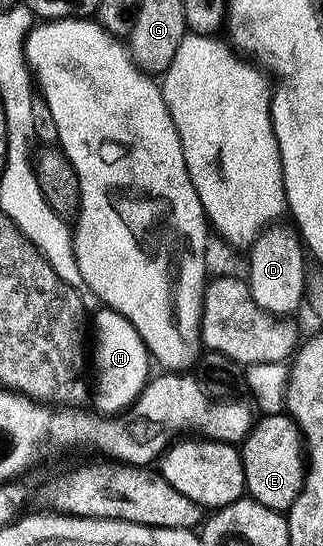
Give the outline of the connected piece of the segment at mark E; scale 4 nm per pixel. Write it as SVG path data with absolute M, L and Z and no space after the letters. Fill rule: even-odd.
M288 413L261 414L239 446L248 497L272 510L288 511L305 483L307 455L301 430Z

